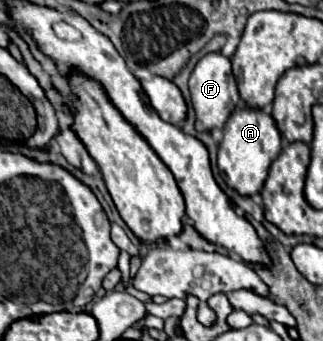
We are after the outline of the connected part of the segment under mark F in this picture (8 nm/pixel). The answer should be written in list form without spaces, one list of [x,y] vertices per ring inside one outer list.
[[[208,53],[196,63],[190,75],[190,101],[196,113],[196,123],[194,123],[196,131],[212,131],[224,127],[226,119],[230,117],[230,111],[234,111],[234,107],[240,105],[240,97],[236,91],[236,81],[228,57],[220,53]]]

